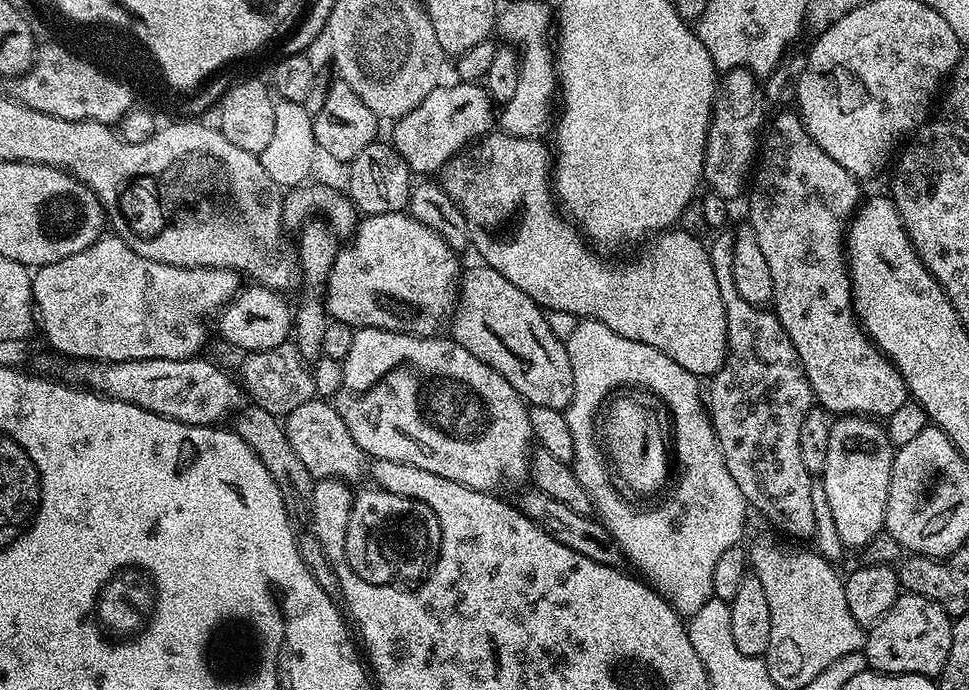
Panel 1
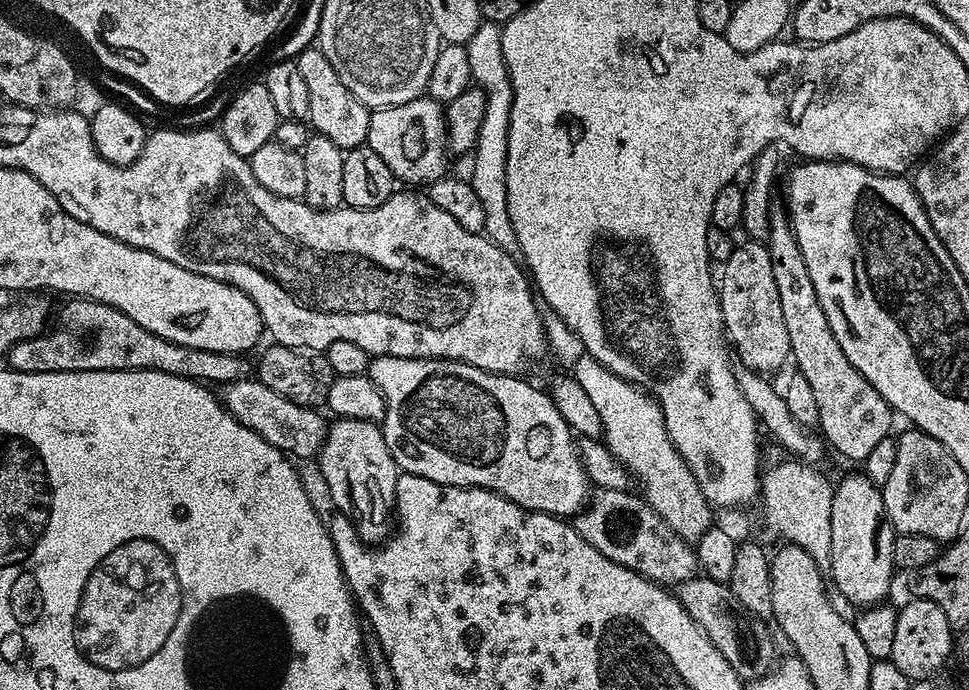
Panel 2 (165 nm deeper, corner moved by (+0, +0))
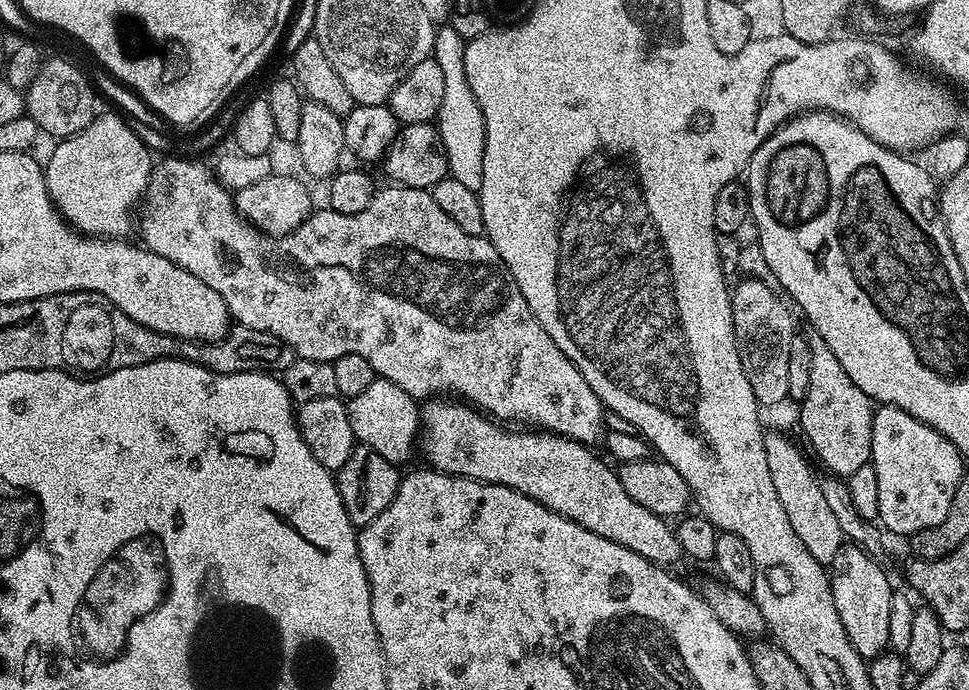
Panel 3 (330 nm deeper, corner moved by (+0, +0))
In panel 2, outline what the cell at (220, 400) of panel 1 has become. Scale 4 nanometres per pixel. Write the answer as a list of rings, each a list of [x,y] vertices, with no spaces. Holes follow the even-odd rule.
[[[259,378],[236,380],[233,384],[225,384],[222,388],[224,408],[242,426],[254,430],[270,446],[282,450],[297,461],[319,457],[320,447],[324,445],[324,435],[328,433],[328,424],[319,416],[316,408],[298,406],[290,402],[290,398],[282,398],[282,394],[274,394],[270,386],[266,386]]]

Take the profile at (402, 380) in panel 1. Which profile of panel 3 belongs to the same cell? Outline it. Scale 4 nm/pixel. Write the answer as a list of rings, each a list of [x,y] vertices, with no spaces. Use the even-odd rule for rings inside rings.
[[[432,398],[422,408],[422,452],[423,448],[428,455],[427,463],[435,471],[448,472],[452,476],[468,476],[472,480],[484,480],[487,484],[501,484],[518,490],[562,518],[594,534],[602,534],[602,538],[618,542],[618,546],[626,546],[626,550],[634,550],[634,554],[642,554],[642,558],[651,564],[673,566],[682,560],[680,543],[669,521],[665,517],[650,514],[646,506],[634,502],[634,498],[626,494],[617,469],[611,463],[603,464],[589,445],[580,444],[568,436],[557,436],[555,432],[517,430],[505,426],[456,398]]]

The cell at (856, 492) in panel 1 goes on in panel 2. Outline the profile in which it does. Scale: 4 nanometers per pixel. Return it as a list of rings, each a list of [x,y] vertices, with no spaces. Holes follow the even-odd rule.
[[[857,474],[848,476],[841,484],[835,485],[830,506],[830,580],[836,583],[835,591],[845,596],[853,606],[871,606],[879,604],[892,588],[894,573],[894,542],[897,533],[888,521],[888,511],[884,505],[884,493],[867,476]]]

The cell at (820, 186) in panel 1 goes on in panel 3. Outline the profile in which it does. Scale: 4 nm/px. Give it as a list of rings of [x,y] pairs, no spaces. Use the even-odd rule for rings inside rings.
[[[809,331],[806,336],[810,346],[810,390],[804,400],[799,401],[800,408],[800,428],[804,431],[804,436],[808,439],[808,444],[812,447],[812,452],[816,455],[815,463],[825,468],[825,473],[831,474],[836,478],[847,478],[854,474],[861,466],[866,466],[872,458],[872,427],[874,426],[874,401],[854,382],[850,382],[850,374],[842,370],[842,362],[834,358],[830,346],[822,342],[818,333]]]

